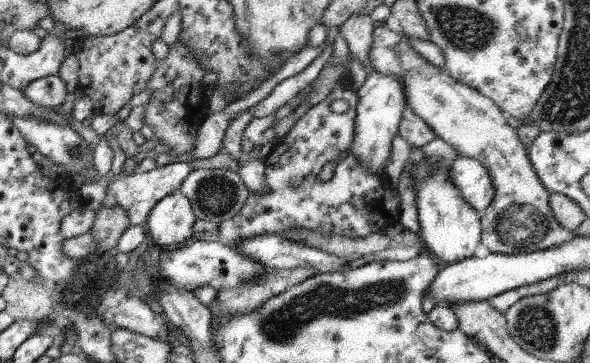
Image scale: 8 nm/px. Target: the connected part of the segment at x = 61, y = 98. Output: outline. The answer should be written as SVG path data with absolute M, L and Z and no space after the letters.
M57 74L37 78L28 83L22 94L35 105L46 108L58 107L69 97L65 92L65 82Z

